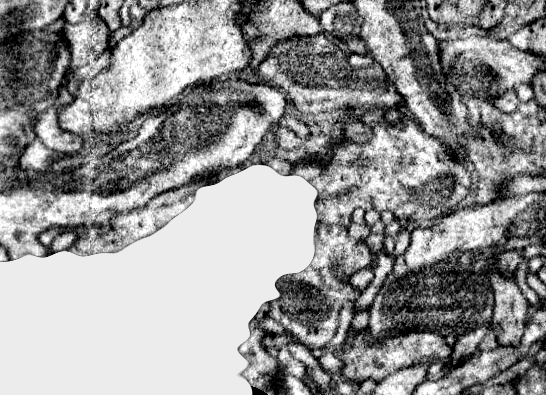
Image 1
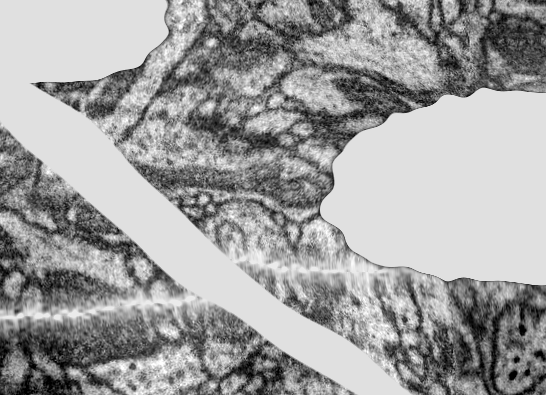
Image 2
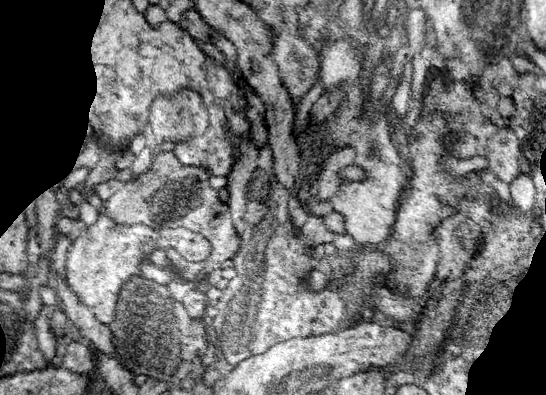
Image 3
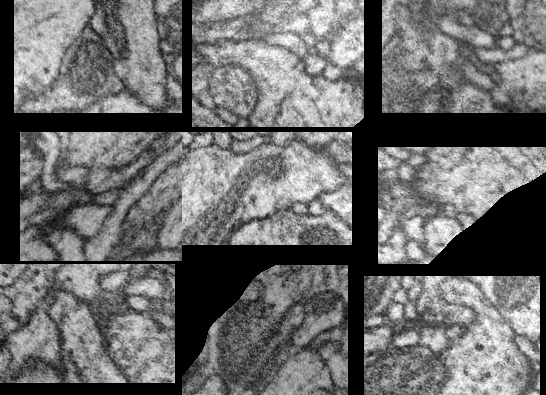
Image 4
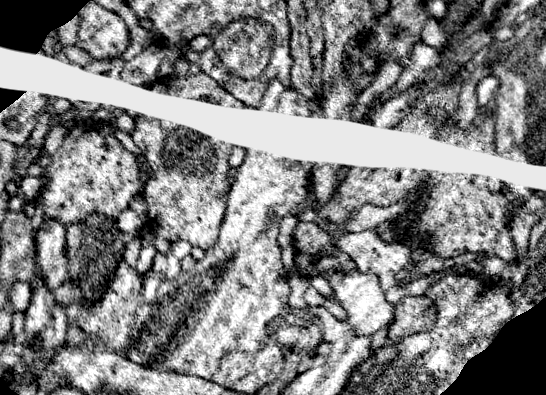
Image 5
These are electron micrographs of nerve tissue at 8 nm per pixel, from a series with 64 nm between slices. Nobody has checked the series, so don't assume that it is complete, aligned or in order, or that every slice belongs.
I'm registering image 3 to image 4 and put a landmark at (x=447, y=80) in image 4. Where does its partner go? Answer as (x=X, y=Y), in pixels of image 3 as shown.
(x=293, y=10)

